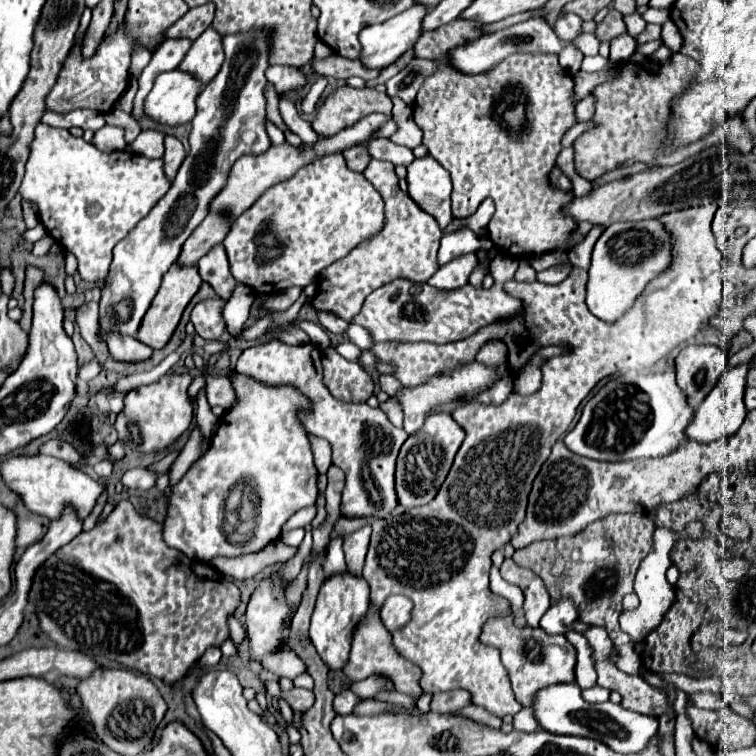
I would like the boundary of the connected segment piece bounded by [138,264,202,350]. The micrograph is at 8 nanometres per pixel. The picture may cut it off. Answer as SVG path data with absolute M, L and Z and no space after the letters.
M172 264L170 270L166 272L166 276L162 276L162 286L160 286L158 294L154 296L152 306L148 308L148 312L146 312L144 320L142 320L142 326L138 330L138 340L144 342L144 344L148 344L154 350L164 348L166 342L170 340L170 336L174 334L184 308L188 306L188 302L192 300L192 296L200 290L200 284L202 284L202 278L200 278L196 266Z

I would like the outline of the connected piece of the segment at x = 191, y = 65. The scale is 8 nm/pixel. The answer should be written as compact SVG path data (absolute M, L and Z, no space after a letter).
M210 26L192 42L186 58L180 64L180 70L194 74L200 82L206 84L218 74L222 62L224 62L222 34L218 34Z

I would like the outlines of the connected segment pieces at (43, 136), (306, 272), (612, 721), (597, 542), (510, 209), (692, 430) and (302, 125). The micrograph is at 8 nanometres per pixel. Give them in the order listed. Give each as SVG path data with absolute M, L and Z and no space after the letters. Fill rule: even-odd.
M38 124L34 140L30 142L30 158L26 162L20 194L38 204L40 222L46 226L48 234L78 258L80 276L88 282L104 284L112 262L112 248L150 212L150 208L154 208L168 188L170 180L164 174L162 160L148 160L128 150L102 152L82 138L74 138L68 130Z
M330 154L300 168L290 180L268 188L260 196L260 200L256 200L234 222L232 230L228 232L222 244L226 248L230 272L236 278L236 282L246 284L248 288L254 288L256 294L276 294L292 286L306 288L318 278L322 268L344 258L354 246L358 246L362 240L378 232L382 224L384 224L384 202L380 194L374 192L372 184L360 172L352 172L346 166L346 160L342 154ZM264 234L274 234L276 238L276 246L270 250L272 256L268 258L260 256L260 244L262 244L260 238Z
M554 684L550 688L540 690L534 698L532 710L540 728L552 734L572 734L592 738L620 754L642 752L642 748L646 748L654 738L654 734L658 732L658 718L654 716L630 712L614 702L602 702L602 704L584 702L578 684Z
M651 513L610 514L584 528L578 536L562 536L562 540L538 540L516 550L512 558L518 566L530 568L544 580L552 602L560 600L562 596L570 596L576 602L578 618L582 622L606 628L612 644L626 644L628 636L620 630L618 616L622 612L624 594L632 592L640 562L652 550L654 524L650 520Z
M456 18L442 28L424 32L414 44L414 58L434 60L438 64L438 72L426 78L426 84L422 84L416 96L414 120L424 130L422 144L428 148L428 154L438 160L452 176L454 188L450 198L454 218L472 216L484 198L494 200L496 214L488 224L488 238L500 254L524 258L530 254L540 256L558 248L568 250L568 246L576 246L584 240L584 236L578 234L576 220L564 212L574 194L556 190L550 184L548 174L562 150L562 136L576 124L574 108L578 100L574 96L574 78L558 64L558 56L550 54L514 54L502 60L502 64L496 64L490 72L482 72L482 76L454 72L454 68L446 64L450 48L482 36L484 32L480 26L482 24L474 20Z
M750 362L738 364L738 366L727 367L722 376L718 378L718 384L710 390L710 394L702 400L698 406L692 424L686 430L686 436L690 440L698 442L712 442L722 436L732 436L740 424L746 418L746 406L744 406L744 388L746 388L746 372L750 370Z
M280 98L280 114L282 114L286 126L288 126L294 134L298 134L298 136L302 138L302 142L306 142L306 144L312 146L320 140L320 136L314 134L314 130L310 128L310 124L300 118L300 112L296 110L294 102L290 102L288 98Z

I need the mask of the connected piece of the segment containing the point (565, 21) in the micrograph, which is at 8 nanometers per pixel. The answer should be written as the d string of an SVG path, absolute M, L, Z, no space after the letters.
M560 12L558 22L554 22L554 34L556 34L560 40L574 40L574 38L580 34L580 26L582 26L580 16Z

